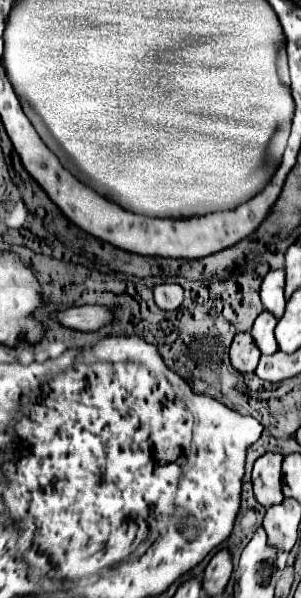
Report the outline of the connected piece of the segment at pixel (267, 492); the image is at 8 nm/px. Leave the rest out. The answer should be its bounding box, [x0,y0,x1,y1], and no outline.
[253,453,283,507]

